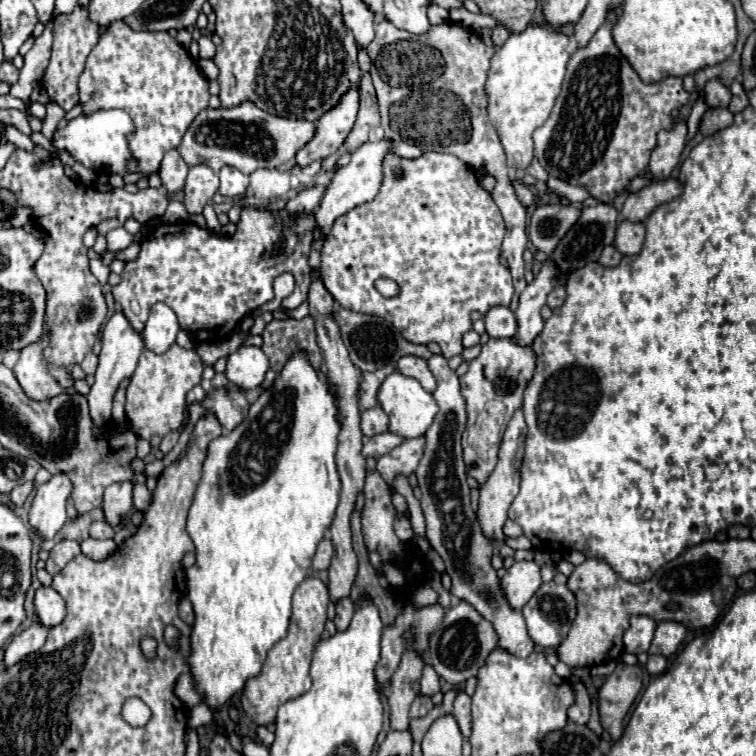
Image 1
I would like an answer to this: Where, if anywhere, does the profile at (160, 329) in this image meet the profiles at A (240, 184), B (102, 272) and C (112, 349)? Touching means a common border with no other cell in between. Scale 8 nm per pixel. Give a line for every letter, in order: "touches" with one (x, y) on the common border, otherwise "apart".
A: apart
B: apart
C: touches (142, 340)

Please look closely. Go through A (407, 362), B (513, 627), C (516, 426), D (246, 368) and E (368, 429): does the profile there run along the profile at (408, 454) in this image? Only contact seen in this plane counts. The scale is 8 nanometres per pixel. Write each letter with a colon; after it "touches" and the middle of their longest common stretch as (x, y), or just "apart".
A: apart
B: touches (421, 455)
C: apart
D: apart
E: apart

